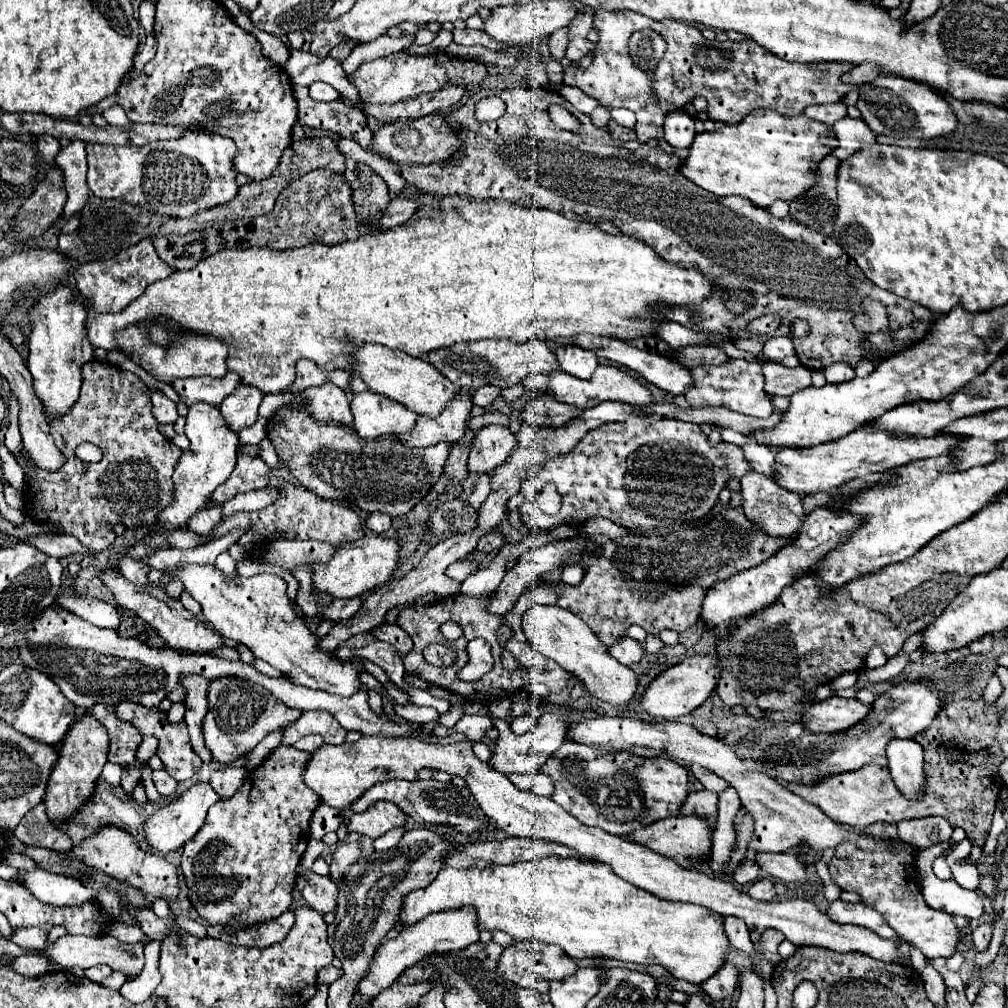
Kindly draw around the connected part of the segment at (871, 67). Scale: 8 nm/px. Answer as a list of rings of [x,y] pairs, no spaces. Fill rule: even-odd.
[[[861,63],[861,65],[857,65],[851,73],[841,75],[841,81],[843,81],[843,83],[865,85],[865,83],[871,83],[879,73],[881,73],[881,67],[879,67],[879,65],[875,65],[875,63]]]

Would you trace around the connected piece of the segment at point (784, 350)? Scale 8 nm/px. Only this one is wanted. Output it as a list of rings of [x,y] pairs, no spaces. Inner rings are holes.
[[[771,337],[767,343],[765,343],[765,349],[763,353],[771,359],[785,359],[789,355],[795,355],[793,351],[793,343],[787,339],[787,337]]]

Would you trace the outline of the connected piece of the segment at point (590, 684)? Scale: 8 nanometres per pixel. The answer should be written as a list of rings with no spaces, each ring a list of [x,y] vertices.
[[[535,605],[523,615],[523,629],[531,645],[539,653],[559,663],[571,675],[579,677],[593,697],[621,709],[625,709],[625,705],[633,699],[639,683],[637,673],[611,657],[607,645],[601,643],[597,635],[577,615],[571,615],[569,611],[555,605]]]

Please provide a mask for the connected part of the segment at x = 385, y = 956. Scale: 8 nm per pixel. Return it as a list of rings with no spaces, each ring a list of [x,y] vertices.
[[[459,907],[457,911],[441,911],[441,913],[427,915],[425,919],[411,923],[409,927],[403,925],[403,929],[399,931],[399,935],[395,939],[381,943],[381,947],[369,967],[369,973],[359,981],[357,989],[363,995],[373,997],[373,995],[381,993],[385,987],[393,985],[397,981],[397,977],[405,971],[405,967],[415,965],[427,953],[457,951],[457,949],[465,949],[477,941],[479,941],[479,927],[477,927],[477,911],[473,911],[473,907]]]

